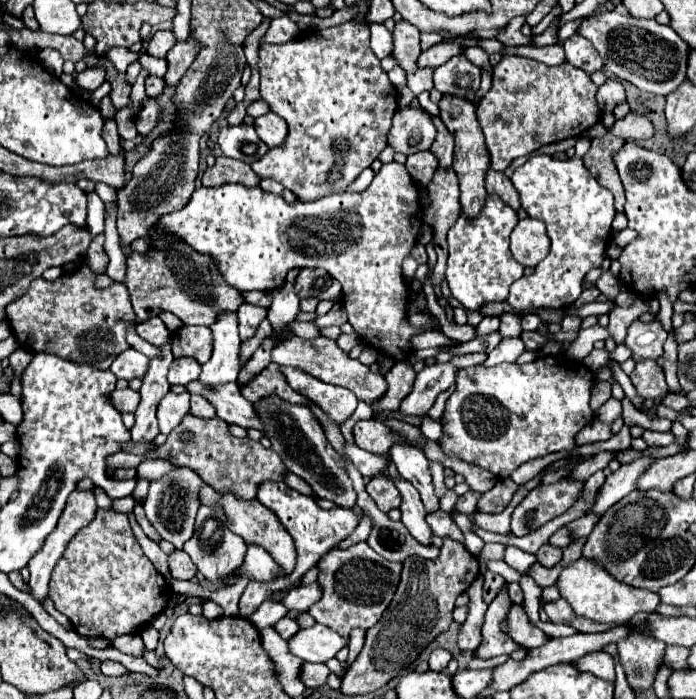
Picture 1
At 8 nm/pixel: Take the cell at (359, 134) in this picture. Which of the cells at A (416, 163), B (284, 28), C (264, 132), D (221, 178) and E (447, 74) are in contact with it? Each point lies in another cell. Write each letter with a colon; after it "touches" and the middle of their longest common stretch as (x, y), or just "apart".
A: apart
B: touches (282, 43)
C: touches (287, 128)
D: touches (255, 172)
E: apart

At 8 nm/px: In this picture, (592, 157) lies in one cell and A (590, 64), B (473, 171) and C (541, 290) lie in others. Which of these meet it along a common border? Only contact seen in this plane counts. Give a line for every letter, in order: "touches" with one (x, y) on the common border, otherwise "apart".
A: apart
B: apart
C: touches (596, 179)

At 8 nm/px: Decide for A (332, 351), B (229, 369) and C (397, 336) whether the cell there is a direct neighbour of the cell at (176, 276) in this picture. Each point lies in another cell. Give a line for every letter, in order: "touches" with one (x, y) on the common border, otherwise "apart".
A: apart
B: touches (220, 312)
C: touches (201, 253)

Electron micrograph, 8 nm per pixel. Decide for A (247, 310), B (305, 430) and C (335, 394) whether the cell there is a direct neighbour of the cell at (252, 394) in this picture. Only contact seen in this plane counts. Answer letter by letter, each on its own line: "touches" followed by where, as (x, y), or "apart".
A: apart
B: touches (280, 398)
C: touches (290, 385)

